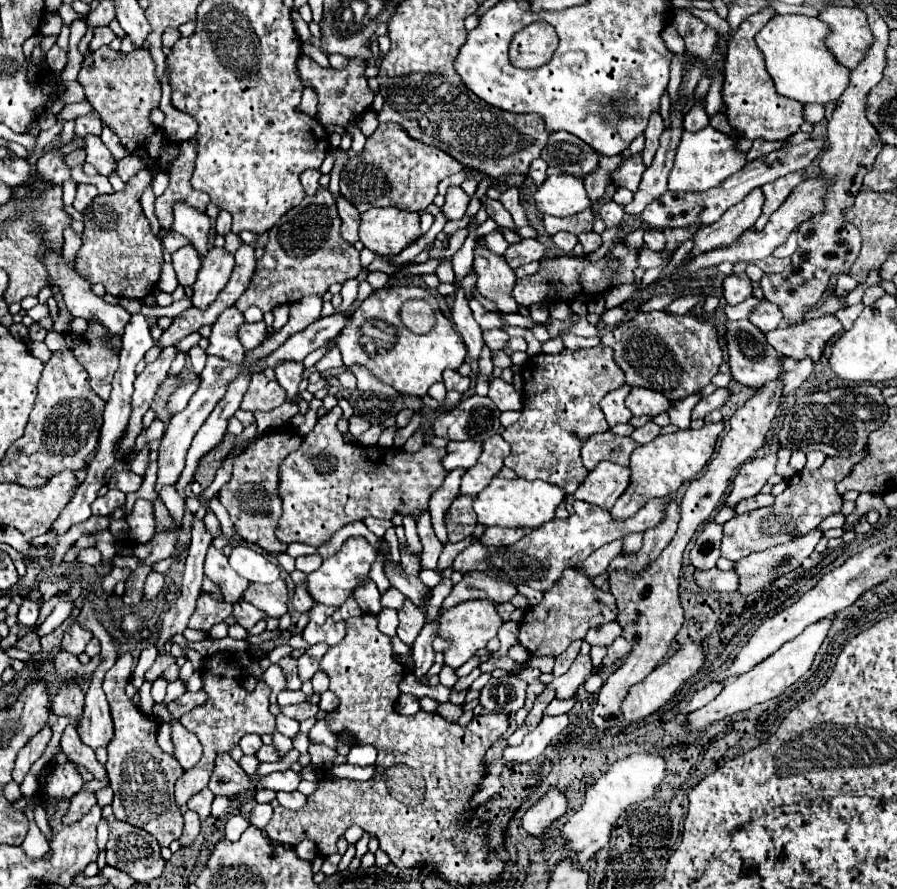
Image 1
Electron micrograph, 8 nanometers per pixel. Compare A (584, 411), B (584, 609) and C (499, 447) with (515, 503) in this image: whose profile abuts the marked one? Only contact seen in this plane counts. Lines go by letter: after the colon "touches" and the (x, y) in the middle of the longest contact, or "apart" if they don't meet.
A: touches (545, 481)
B: apart
C: touches (486, 485)

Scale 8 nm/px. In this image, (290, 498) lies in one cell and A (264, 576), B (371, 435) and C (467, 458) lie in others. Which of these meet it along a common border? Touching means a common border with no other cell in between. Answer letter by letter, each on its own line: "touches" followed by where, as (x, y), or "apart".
A: apart
B: touches (365, 445)
C: touches (441, 460)

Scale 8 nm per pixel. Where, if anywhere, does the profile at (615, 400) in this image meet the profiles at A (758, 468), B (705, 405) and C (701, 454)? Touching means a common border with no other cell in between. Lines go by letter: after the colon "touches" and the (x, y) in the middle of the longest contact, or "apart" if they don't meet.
A: apart
B: apart
C: apart

